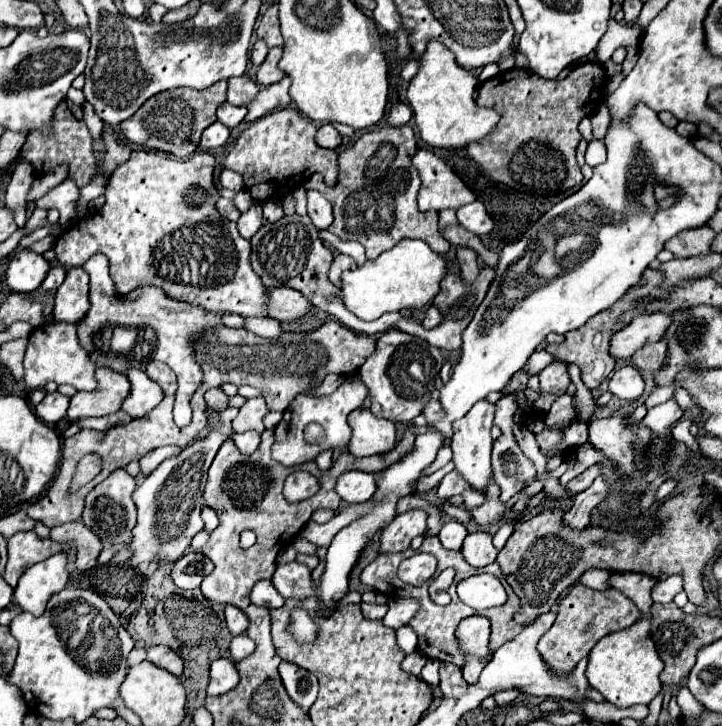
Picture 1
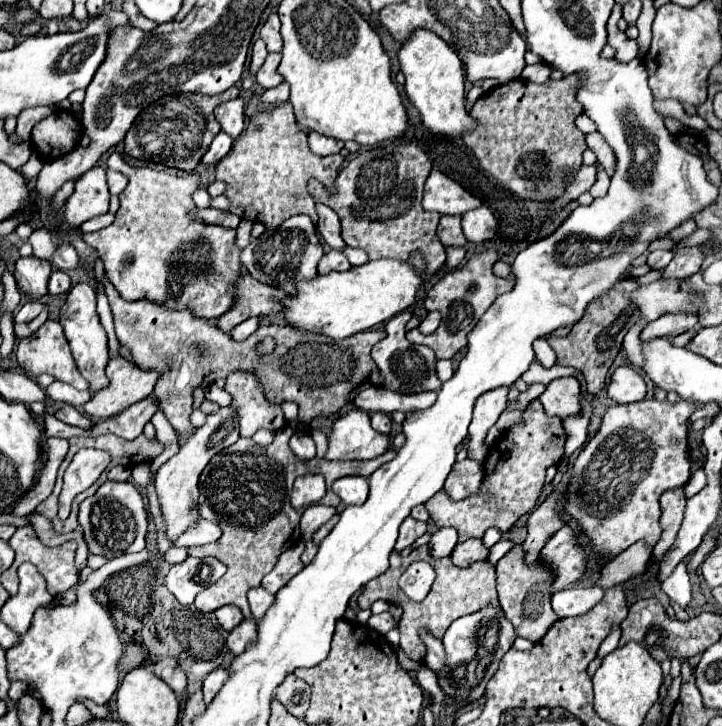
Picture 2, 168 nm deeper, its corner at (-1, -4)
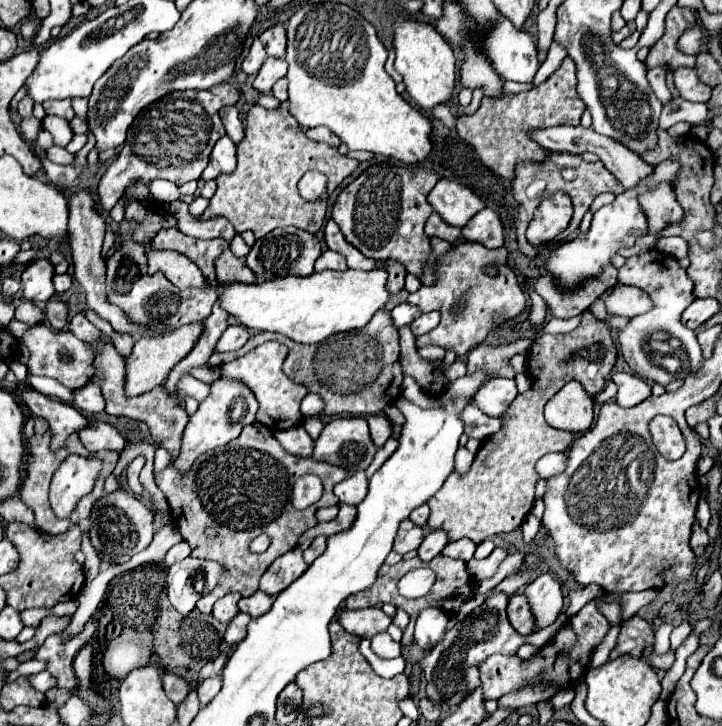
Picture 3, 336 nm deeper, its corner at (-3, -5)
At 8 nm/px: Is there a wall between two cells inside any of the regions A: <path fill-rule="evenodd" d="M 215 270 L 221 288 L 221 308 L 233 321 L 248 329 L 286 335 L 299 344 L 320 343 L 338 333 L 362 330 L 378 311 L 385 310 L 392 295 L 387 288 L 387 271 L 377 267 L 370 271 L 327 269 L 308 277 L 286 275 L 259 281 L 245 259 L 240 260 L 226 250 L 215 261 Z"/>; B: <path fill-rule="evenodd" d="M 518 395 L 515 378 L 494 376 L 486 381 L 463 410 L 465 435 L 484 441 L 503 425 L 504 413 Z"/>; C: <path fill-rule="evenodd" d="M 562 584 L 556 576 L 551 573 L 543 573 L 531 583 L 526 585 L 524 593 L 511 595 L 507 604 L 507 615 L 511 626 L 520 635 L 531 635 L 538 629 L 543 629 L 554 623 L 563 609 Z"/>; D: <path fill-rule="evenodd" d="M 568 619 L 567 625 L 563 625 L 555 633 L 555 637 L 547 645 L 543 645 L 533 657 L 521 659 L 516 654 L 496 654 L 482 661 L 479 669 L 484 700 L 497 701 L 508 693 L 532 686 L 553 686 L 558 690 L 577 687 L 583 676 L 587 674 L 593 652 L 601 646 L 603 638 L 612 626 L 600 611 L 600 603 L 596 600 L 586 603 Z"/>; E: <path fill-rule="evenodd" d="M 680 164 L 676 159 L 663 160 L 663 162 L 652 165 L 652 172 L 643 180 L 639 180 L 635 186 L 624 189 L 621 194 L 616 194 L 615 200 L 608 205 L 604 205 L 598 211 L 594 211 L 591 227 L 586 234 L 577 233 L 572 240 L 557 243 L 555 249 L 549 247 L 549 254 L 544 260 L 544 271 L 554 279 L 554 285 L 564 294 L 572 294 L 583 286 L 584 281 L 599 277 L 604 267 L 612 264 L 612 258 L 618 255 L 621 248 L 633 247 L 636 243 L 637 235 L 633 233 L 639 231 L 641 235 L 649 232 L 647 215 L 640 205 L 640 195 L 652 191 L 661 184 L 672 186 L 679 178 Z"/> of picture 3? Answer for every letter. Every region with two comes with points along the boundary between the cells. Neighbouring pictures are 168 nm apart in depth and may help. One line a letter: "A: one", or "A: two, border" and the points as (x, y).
A: two, border (258, 282), (235, 282), (227, 284), (221, 289)
B: two, border (471, 402), (489, 416), (503, 416)
C: two, border (524, 593), (534, 615), (534, 623), (538, 628)
D: one
E: one

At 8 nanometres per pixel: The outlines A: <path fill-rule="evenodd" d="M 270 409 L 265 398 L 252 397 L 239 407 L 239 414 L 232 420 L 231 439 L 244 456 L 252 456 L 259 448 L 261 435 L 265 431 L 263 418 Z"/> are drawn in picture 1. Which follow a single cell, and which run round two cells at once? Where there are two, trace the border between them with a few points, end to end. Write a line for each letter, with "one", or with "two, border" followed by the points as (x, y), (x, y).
A: two, border (233, 433), (254, 430), (260, 435)

